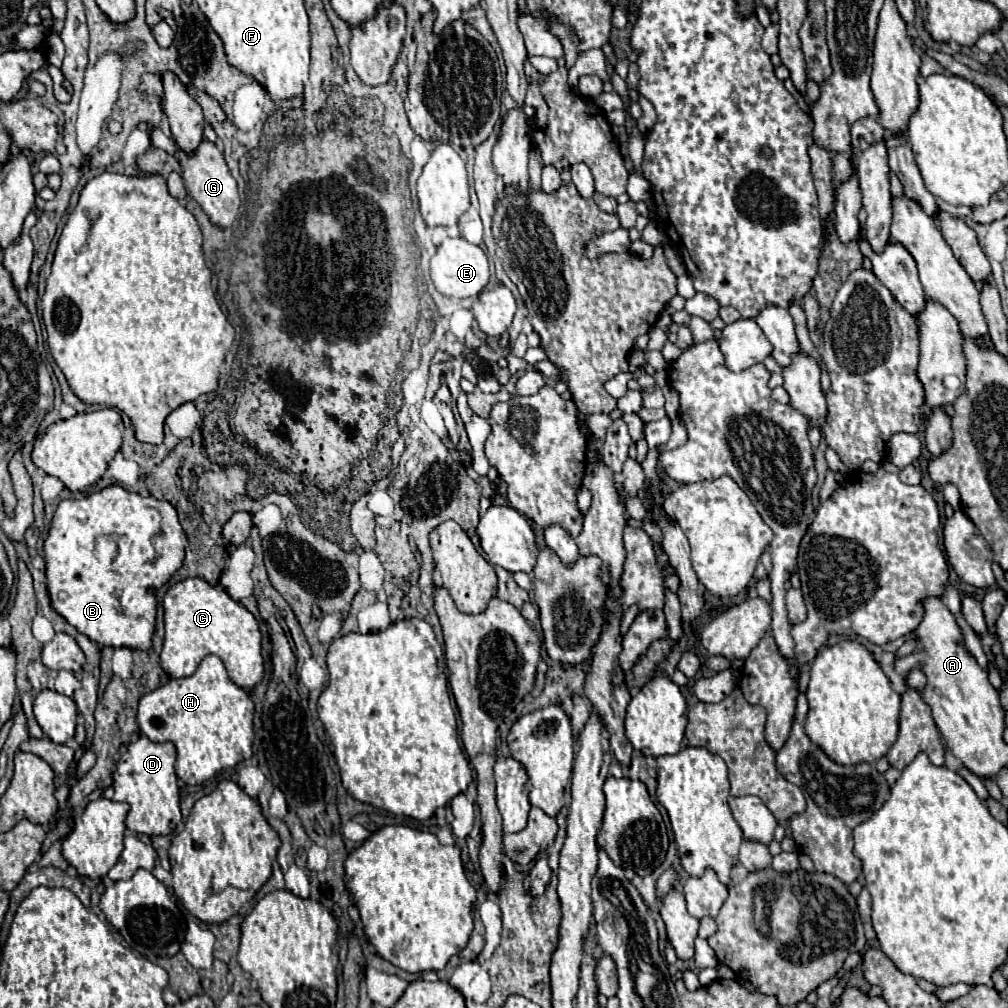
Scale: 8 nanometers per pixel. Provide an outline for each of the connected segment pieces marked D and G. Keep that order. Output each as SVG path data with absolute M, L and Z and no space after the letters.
M138 736L126 746L126 752L116 762L116 772L112 774L112 800L130 804L130 812L126 816L128 830L146 836L170 834L180 822L180 788L174 772L174 760L176 748L172 742L152 742L146 736Z
M202 140L200 146L194 152L184 152L178 150L178 160L182 166L182 178L186 184L186 190L190 192L190 196L204 208L204 212L210 216L210 220L220 226L226 228L234 222L236 214L238 214L238 206L240 206L240 196L238 196L238 186L234 176L230 174L226 160L224 160L224 152L210 140Z

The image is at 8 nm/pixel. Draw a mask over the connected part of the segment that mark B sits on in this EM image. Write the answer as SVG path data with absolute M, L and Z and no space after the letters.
M112 484L80 500L62 500L54 512L48 538L44 540L46 580L52 606L76 626L78 632L86 634L100 646L148 650L152 646L156 620L156 590L162 588L182 566L186 542L176 510L168 500L140 496L124 490L120 484Z

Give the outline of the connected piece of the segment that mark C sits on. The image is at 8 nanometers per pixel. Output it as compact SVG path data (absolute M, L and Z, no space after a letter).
M186 578L168 588L164 596L166 638L160 652L160 664L172 678L190 676L204 656L216 654L222 658L228 676L240 688L254 688L264 676L260 654L260 628L256 618L236 602L220 586L212 586L202 578Z

